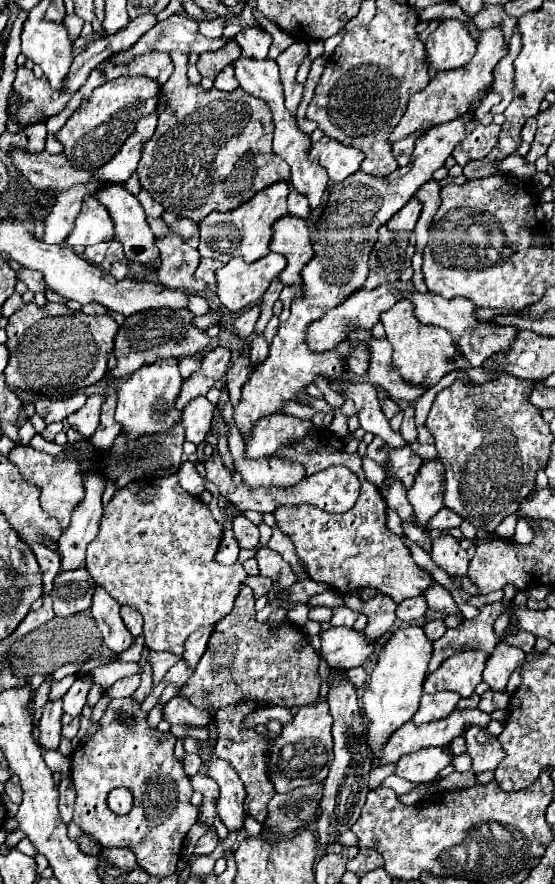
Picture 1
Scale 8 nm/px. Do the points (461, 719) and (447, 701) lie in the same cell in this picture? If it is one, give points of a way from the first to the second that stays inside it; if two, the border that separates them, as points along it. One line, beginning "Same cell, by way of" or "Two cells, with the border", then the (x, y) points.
Two cells, with the border (411, 721), (415, 722), (417, 725), (433, 722), (445, 718), (446, 716), (449, 716), (457, 708)

